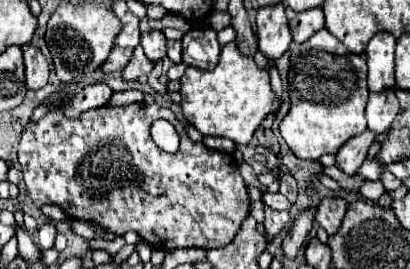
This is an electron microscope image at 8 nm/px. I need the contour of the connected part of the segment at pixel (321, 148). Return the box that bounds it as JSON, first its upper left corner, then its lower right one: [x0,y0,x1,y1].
[279,29,367,161]

